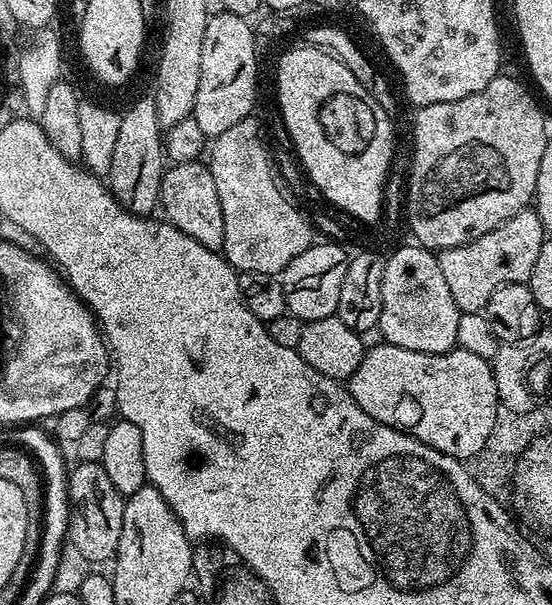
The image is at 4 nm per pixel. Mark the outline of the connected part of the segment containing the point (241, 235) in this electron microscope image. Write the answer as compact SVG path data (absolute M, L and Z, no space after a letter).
M251 114L236 122L224 134L213 137L208 148L216 194L220 194L220 210L224 210L224 242L220 252L238 272L278 276L296 254L304 254L315 243L316 236L311 221L309 224L305 214L278 189L256 117Z

